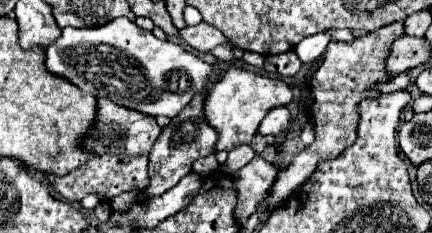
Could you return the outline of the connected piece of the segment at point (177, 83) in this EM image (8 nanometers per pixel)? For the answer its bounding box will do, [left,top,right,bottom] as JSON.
[47,17,211,117]

